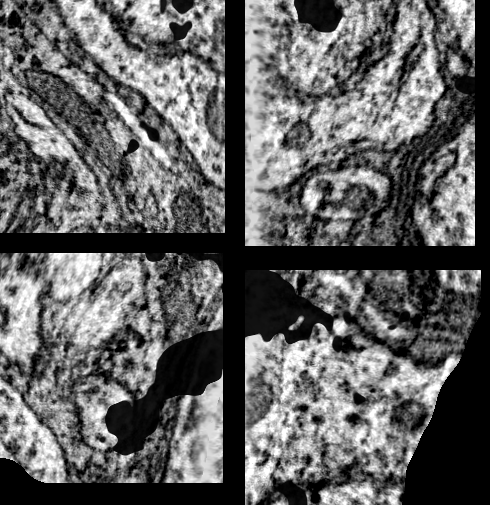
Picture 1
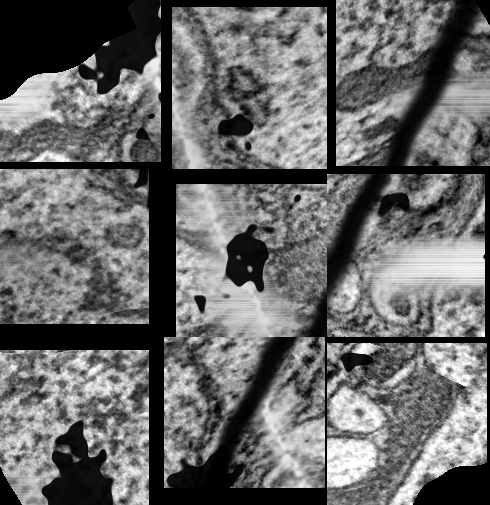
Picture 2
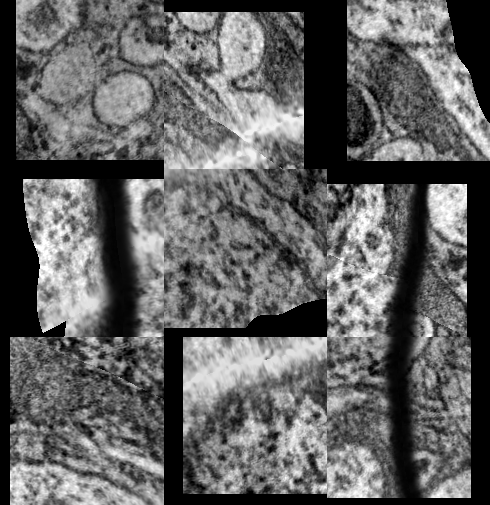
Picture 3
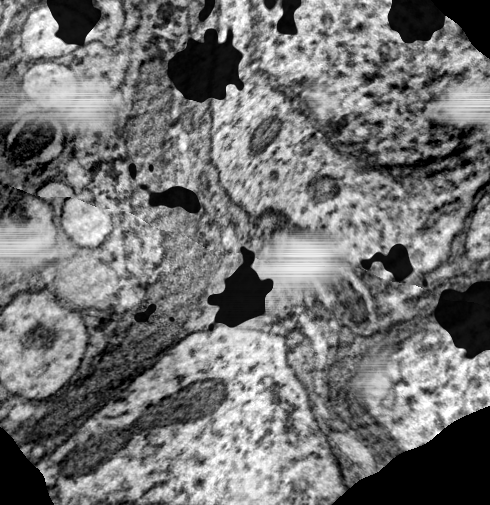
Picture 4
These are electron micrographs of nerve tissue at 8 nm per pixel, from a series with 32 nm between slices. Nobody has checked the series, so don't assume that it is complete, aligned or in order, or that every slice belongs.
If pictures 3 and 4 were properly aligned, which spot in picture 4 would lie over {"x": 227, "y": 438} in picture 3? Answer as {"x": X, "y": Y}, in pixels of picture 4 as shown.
{"x": 374, "y": 151}

